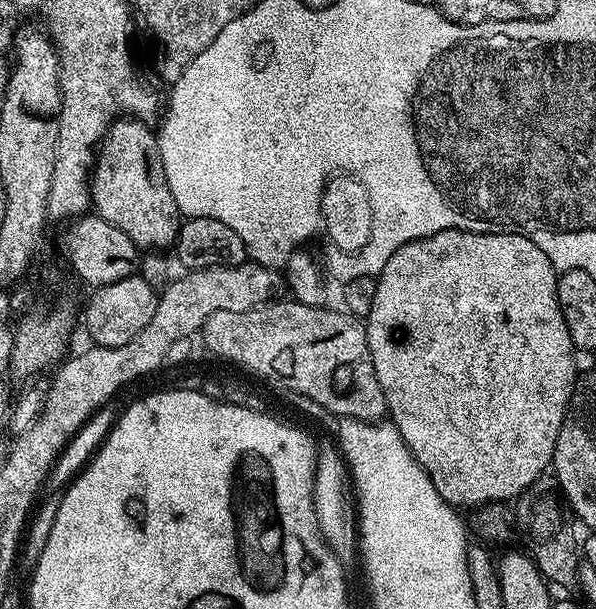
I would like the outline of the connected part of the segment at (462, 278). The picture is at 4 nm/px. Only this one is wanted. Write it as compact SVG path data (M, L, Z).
M442 231L406 243L393 253L393 257L389 257L385 269L377 276L377 293L373 297L373 309L365 316L365 326L369 351L374 352L377 381L385 393L390 422L401 433L411 456L433 481L437 493L441 493L443 500L456 509L474 509L487 503L514 501L551 467L557 433L561 433L563 418L571 405L577 382L577 352L559 308L558 284L555 266L545 253L541 253L541 249L537 249L537 245L533 245L533 241L513 233L494 235L476 231Z

